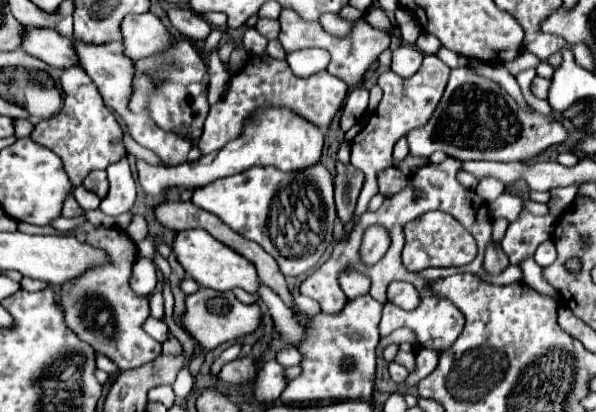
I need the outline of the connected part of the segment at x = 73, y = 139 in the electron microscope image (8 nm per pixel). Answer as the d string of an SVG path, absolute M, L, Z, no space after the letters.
M80 66L62 68L60 72L62 90L66 92L64 106L58 116L50 120L42 120L34 126L30 138L52 152L56 152L64 164L64 170L72 182L72 186L80 186L88 172L96 168L106 168L112 162L118 162L126 156L124 148L124 132L114 118L114 114L104 106L102 96L98 94L98 88L94 82L90 82L90 76L84 74Z

